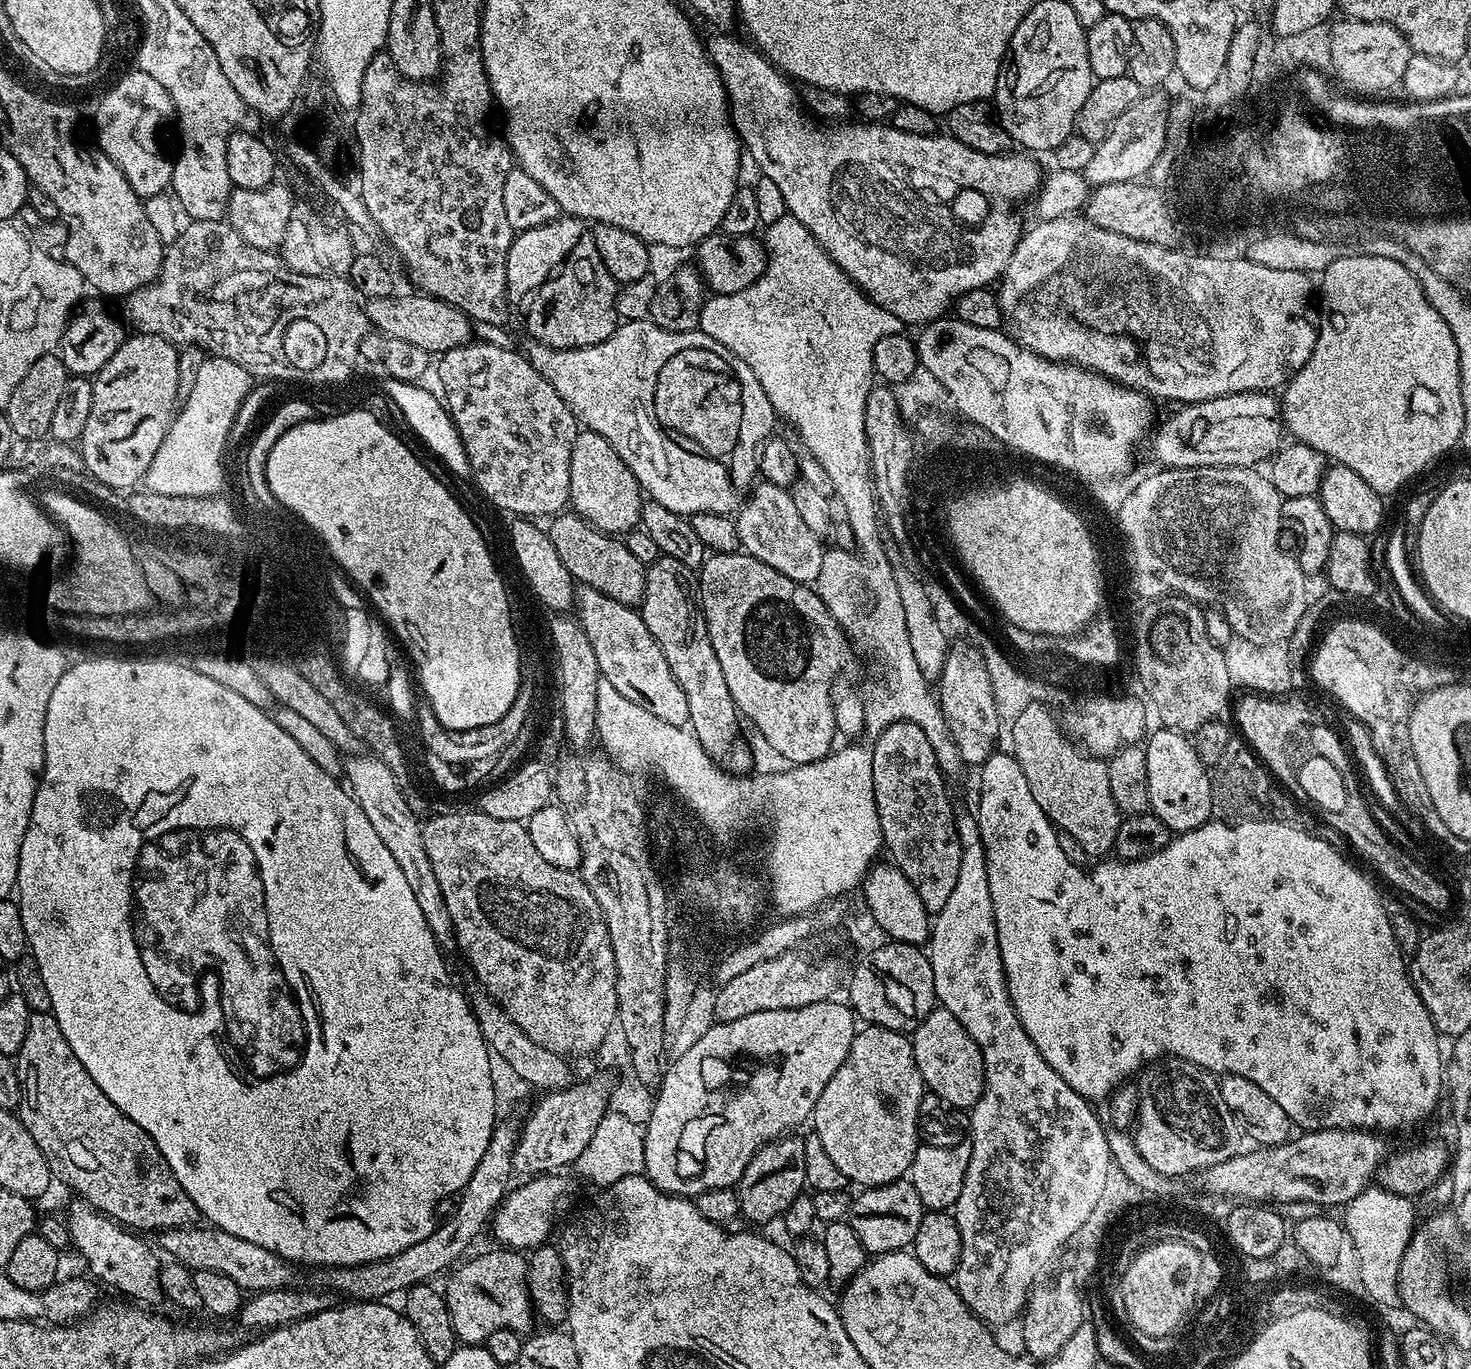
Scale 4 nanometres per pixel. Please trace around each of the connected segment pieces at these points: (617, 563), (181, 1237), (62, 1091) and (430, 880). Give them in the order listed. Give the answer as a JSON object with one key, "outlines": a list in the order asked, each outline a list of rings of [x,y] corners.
{"outlines":[[[[571,510],[551,517],[549,524],[552,525],[547,525],[546,531],[550,542],[554,542],[554,550],[558,550],[558,558],[562,558],[562,566],[566,566],[573,581],[606,594],[606,598],[614,598],[623,604],[639,605],[646,590],[646,566],[638,562],[634,554],[630,554],[623,539],[600,532]]],[[[203,1226],[204,1228],[168,1228],[160,1236],[158,1248],[165,1257],[175,1263],[184,1264],[198,1271],[216,1271],[236,1282],[241,1290],[248,1294],[290,1288],[297,1283],[297,1265],[290,1260],[283,1260],[278,1254],[266,1250],[262,1246],[254,1246],[254,1242],[246,1242],[246,1238],[238,1238],[234,1234],[226,1234],[226,1230]]],[[[33,1012],[30,1026],[26,1026],[26,1038],[22,1041],[22,1050],[15,1057],[16,1073],[20,1083],[20,1121],[30,1130],[30,1138],[38,1142],[38,1150],[46,1158],[48,1168],[53,1177],[60,1180],[68,1188],[76,1191],[75,1195],[88,1204],[92,1204],[99,1212],[115,1220],[117,1224],[136,1226],[144,1220],[144,1212],[156,1212],[160,1204],[167,1200],[181,1199],[180,1183],[170,1170],[166,1158],[158,1150],[154,1138],[138,1126],[90,1078],[90,1074],[78,1062],[74,1050],[66,1042],[58,1022],[51,1012]]],[[[352,754],[343,761],[342,772],[352,797],[358,802],[360,809],[370,818],[370,826],[374,826],[378,838],[386,845],[386,850],[394,854],[394,862],[398,862],[398,870],[402,870],[406,882],[410,882],[410,890],[414,890],[414,898],[418,898],[418,906],[426,918],[426,926],[434,934],[441,949],[451,949],[454,944],[452,919],[450,910],[446,910],[446,902],[442,898],[442,886],[438,886],[438,878],[434,878],[434,866],[430,866],[430,858],[426,855],[426,842],[422,842],[421,817],[411,812],[408,797],[402,787],[402,781],[395,777],[390,766],[372,754]]]]}

